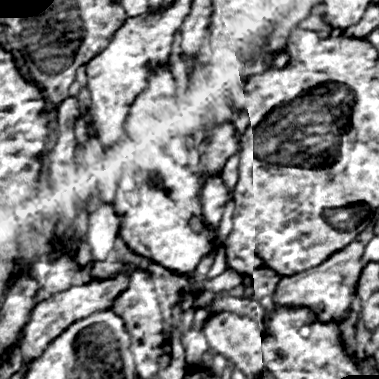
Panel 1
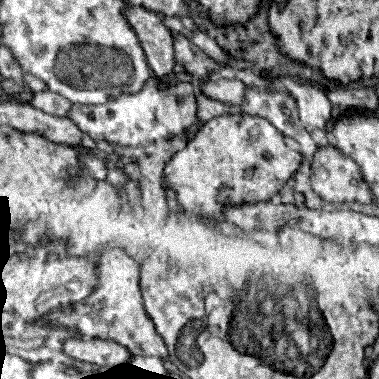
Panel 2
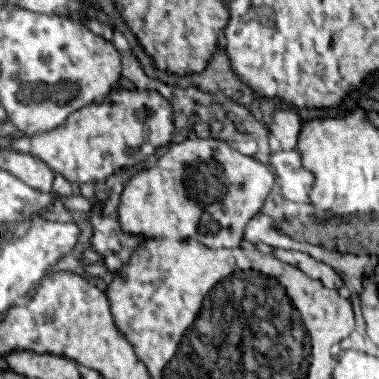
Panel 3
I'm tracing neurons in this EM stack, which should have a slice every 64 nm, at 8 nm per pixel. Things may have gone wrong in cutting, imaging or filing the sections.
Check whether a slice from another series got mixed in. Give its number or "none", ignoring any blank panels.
none

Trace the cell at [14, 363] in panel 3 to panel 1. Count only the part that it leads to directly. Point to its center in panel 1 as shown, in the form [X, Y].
[371, 289]

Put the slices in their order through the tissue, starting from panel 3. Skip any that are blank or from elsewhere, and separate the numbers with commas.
3, 2, 1

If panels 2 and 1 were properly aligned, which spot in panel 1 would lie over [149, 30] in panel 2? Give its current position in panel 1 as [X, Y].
[50, 320]

